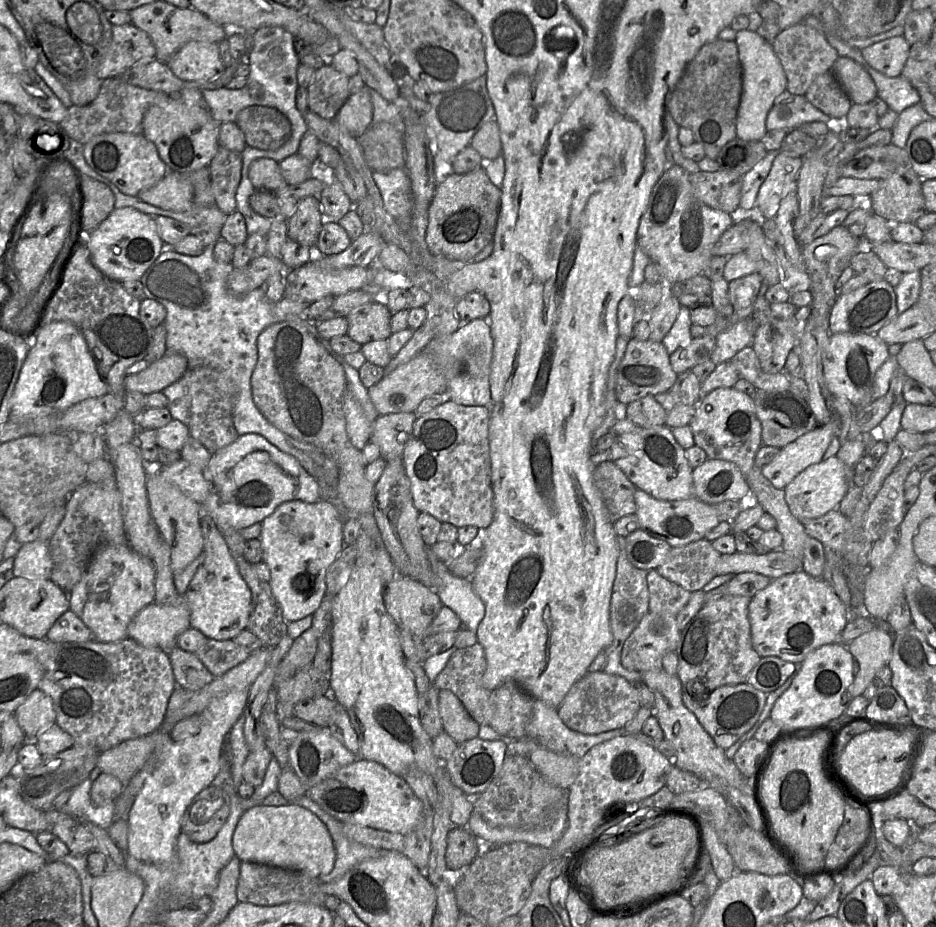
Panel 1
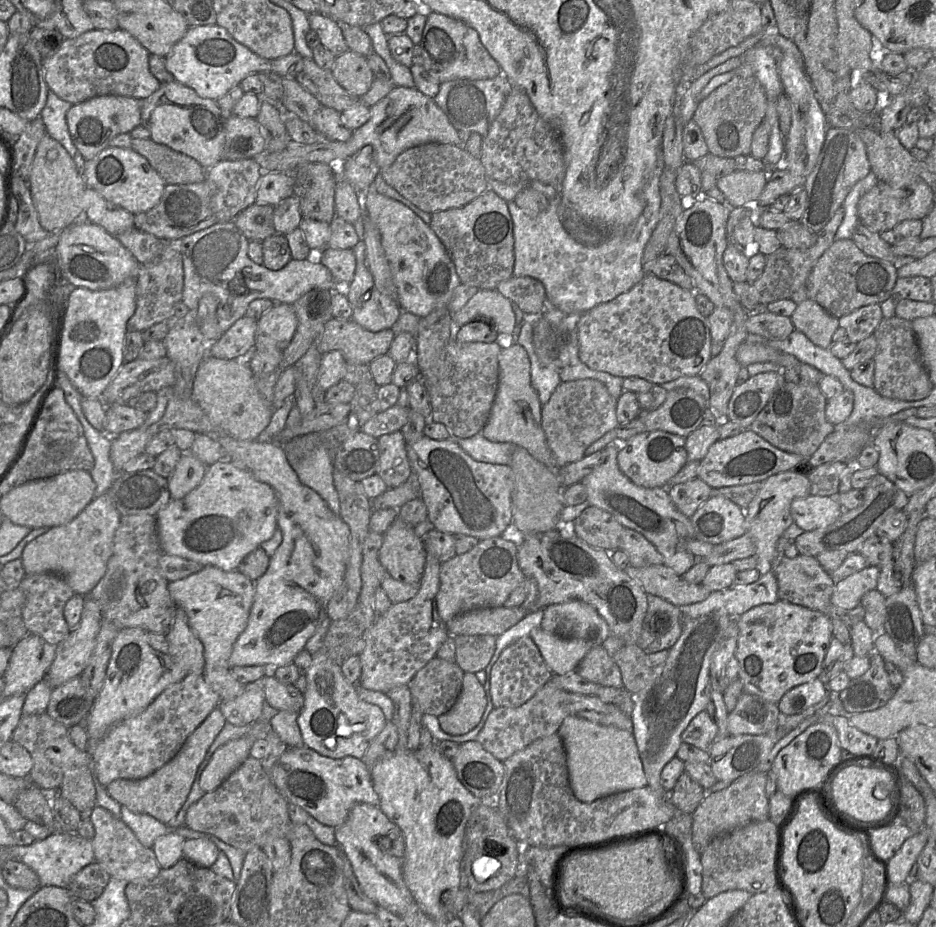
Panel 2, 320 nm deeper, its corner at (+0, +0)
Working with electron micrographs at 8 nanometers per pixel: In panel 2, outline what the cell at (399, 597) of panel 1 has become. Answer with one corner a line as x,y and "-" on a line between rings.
396,518
384,533
379,560
386,575
393,579
402,583
419,582
426,563
424,540
415,533
414,526

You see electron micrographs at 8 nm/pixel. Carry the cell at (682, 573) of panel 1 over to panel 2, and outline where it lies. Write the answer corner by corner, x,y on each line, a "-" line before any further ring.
663,563
639,568
628,565
625,570
647,594
659,596
678,607
700,602
710,593
702,583
687,582

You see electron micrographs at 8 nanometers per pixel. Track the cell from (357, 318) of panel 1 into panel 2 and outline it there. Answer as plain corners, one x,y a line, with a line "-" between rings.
331,318
324,326
318,349
322,354
340,351
348,363
367,364
389,352
394,339
391,329
371,332
353,319

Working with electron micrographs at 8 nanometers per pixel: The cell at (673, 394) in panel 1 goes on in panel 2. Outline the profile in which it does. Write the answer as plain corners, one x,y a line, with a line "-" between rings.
645,274
644,278
613,300
597,305
579,317
577,324
579,359
589,368
627,378
643,378
653,385
661,385
681,376
699,375
711,358
709,323
696,306
695,291

